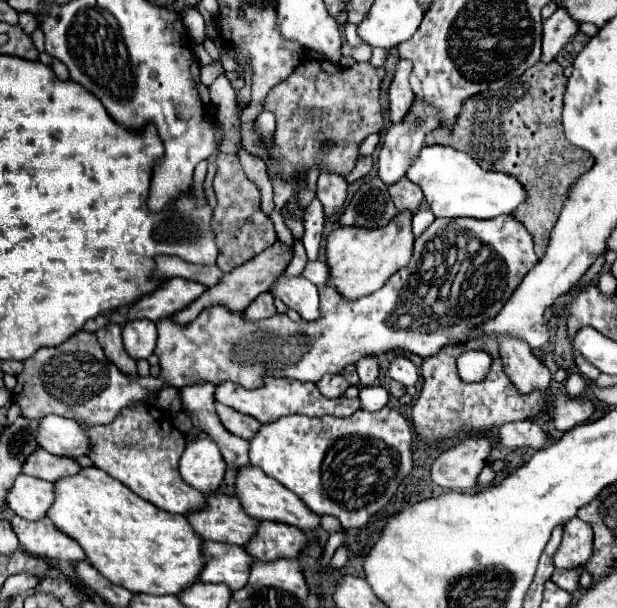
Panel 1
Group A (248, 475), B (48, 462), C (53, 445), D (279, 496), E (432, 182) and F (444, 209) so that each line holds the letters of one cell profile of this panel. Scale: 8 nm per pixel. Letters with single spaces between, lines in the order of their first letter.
A D
B
C
E F

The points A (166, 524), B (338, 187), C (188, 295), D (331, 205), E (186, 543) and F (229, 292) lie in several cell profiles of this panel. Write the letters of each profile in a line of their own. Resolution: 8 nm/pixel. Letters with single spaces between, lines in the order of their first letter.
A E
B D
C
F

